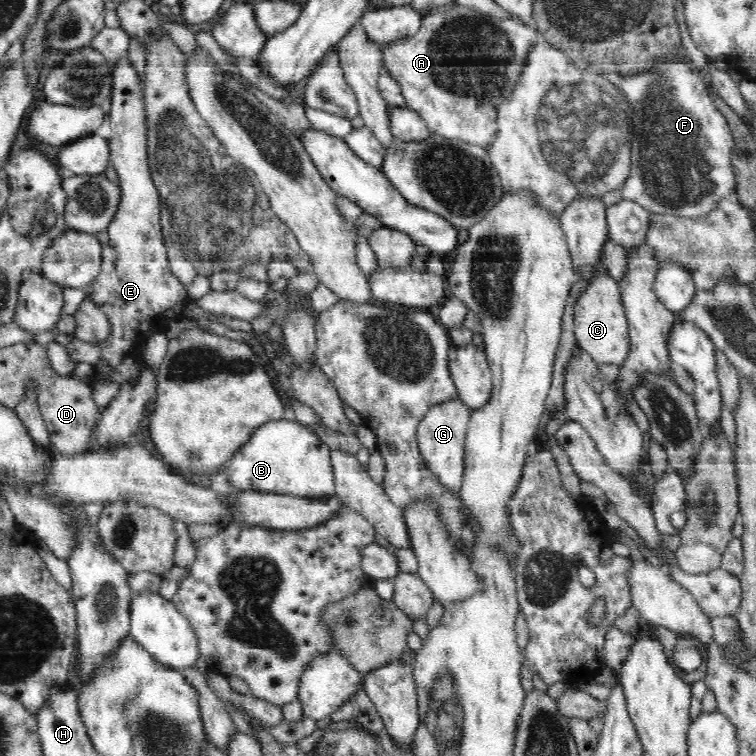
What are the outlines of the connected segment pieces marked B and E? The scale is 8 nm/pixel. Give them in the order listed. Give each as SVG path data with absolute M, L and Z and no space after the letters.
M285 418L267 422L256 429L226 463L226 472L230 486L240 492L316 499L331 496L336 490L331 448L308 427Z
M126 52L113 69L113 96L108 114L109 116L103 123L103 126L100 126L98 134L108 142L112 164L114 165L114 170L118 173L121 197L116 214L107 226L106 232L109 240L108 243L103 245L103 264L101 265L99 277L90 285L83 287L83 289L86 291L89 300L108 315L108 319L110 319L110 334L100 344L82 343L78 340L72 340L65 345L65 348L70 358L77 363L86 362L93 366L96 364L108 364L108 366L116 369L130 350L134 350L136 346L140 347L142 345L136 342L136 336L140 338L140 334L136 334L136 322L138 322L138 328L140 328L142 320L150 322L150 326L142 324L144 330L138 330L138 332L146 332L144 338L149 333L156 331L164 333L166 328L168 328L168 322L176 320L182 314L182 310L186 309L190 297L187 293L187 287L172 274L169 267L167 239L162 225L162 202L160 202L158 189L151 178L149 159L147 158L144 85L139 77L139 71L134 69L134 63L131 62L131 57Z

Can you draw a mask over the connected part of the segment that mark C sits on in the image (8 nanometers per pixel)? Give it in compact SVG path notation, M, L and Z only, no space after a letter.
M592 273L574 305L574 334L577 346L586 351L594 362L622 364L630 352L628 319L621 301L619 281L605 273Z

